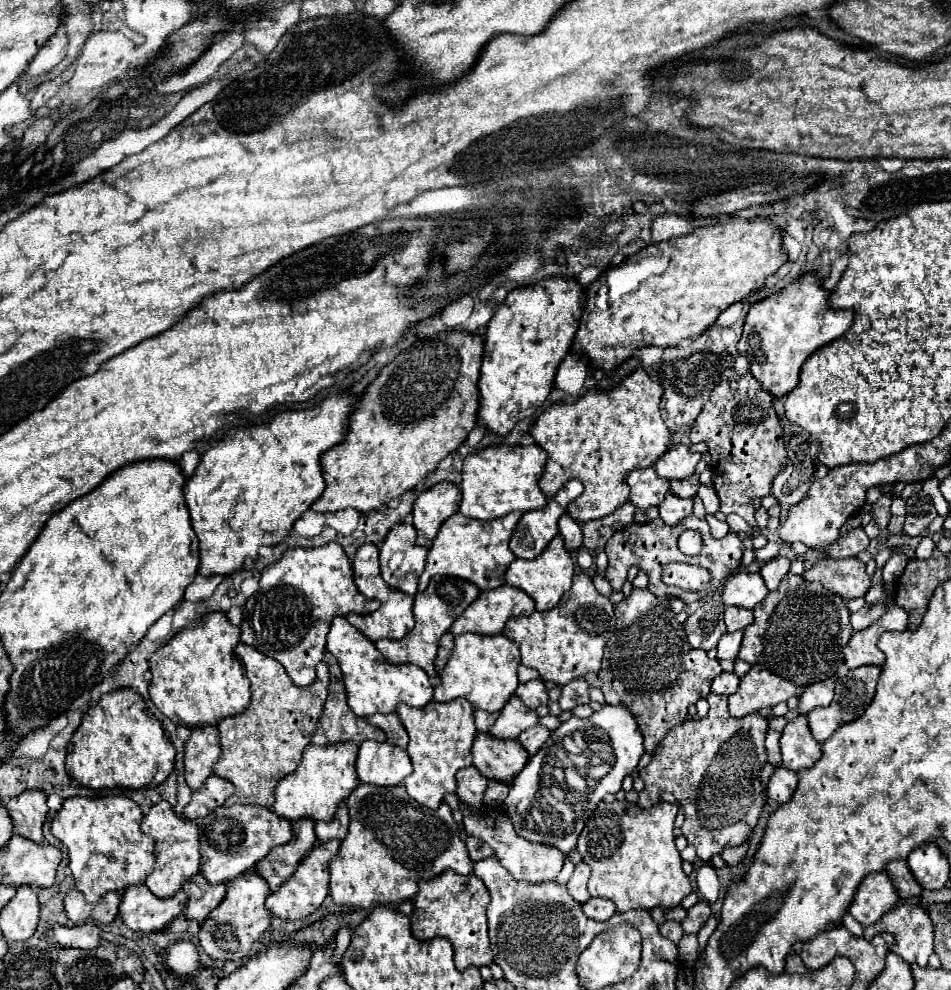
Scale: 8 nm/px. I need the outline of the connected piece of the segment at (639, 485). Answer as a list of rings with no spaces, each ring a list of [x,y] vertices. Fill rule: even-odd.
[[[638,468],[632,470],[626,478],[630,486],[630,502],[636,508],[658,506],[670,490],[670,480],[656,476],[654,468]]]

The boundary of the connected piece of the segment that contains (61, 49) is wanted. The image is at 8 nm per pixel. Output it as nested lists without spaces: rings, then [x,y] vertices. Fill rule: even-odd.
[[[60,26],[56,34],[44,44],[44,48],[40,48],[36,58],[30,62],[28,76],[46,74],[48,70],[52,70],[66,56],[66,50],[68,50],[68,34],[66,26]]]

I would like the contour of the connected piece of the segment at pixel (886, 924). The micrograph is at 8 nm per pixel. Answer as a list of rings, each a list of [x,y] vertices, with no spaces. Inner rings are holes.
[[[898,904],[894,910],[886,912],[876,924],[864,930],[864,938],[872,940],[874,934],[890,932],[896,938],[892,952],[904,958],[908,964],[928,966],[928,956],[932,954],[934,924],[928,912],[918,904]]]

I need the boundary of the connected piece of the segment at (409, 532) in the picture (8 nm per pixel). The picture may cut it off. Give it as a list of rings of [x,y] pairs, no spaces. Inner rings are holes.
[[[410,522],[392,526],[380,544],[380,572],[392,588],[414,596],[418,578],[426,566],[426,546],[416,546],[416,530]]]

